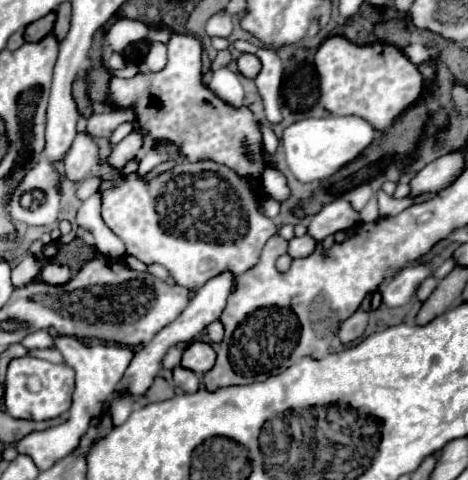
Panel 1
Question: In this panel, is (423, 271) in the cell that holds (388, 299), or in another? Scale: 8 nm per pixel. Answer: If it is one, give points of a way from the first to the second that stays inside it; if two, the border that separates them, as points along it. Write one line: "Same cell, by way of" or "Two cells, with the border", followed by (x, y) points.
Same cell, by way of (406, 288)

